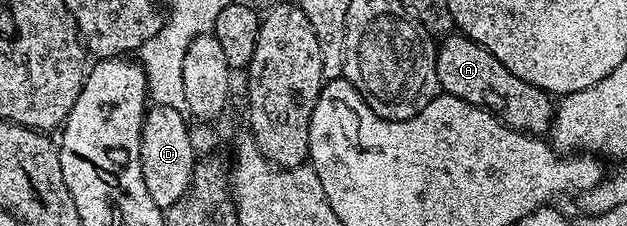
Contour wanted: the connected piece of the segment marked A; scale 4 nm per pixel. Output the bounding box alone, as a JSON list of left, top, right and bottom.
[436,32,556,136]

